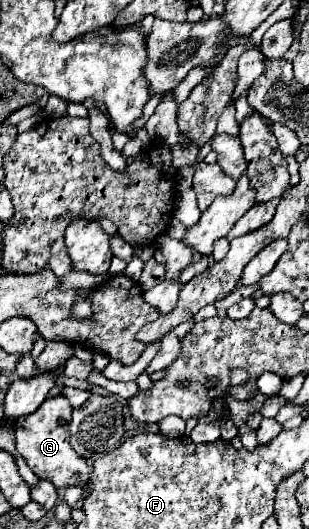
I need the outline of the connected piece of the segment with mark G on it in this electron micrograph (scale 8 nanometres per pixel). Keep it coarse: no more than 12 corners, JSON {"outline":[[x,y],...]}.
{"outline":[[48,397],[16,421],[16,447],[54,487],[82,487],[86,461],[70,447],[72,407]]}

